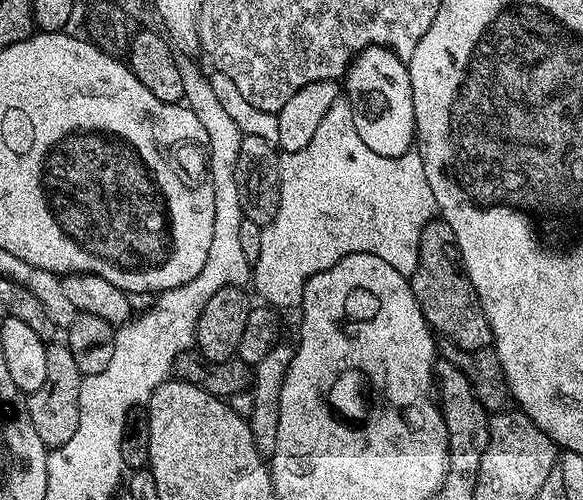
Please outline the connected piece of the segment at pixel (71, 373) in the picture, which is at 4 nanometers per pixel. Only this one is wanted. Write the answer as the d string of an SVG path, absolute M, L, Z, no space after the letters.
M51 341L47 343L45 353L45 382L41 389L30 392L25 402L27 412L33 421L33 429L37 429L37 437L49 449L65 445L73 433L77 433L79 420L79 398L84 375L77 369L77 361L73 361L73 353L67 348L66 342Z

